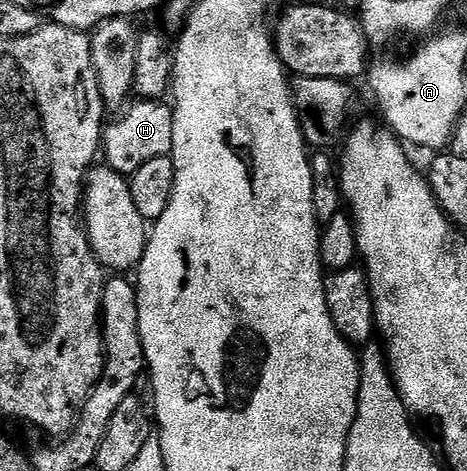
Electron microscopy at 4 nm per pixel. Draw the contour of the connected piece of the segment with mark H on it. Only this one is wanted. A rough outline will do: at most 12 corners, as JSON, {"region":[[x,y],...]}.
{"region":[[132,101],[106,123],[106,165],[130,176],[170,155],[175,112]]}

